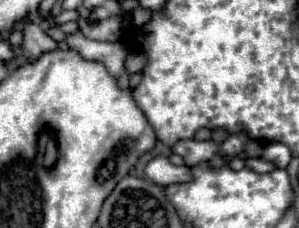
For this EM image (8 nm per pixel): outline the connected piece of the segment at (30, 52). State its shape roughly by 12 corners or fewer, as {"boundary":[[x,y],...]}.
{"boundary":[[23,22],[21,54],[27,60],[55,50],[49,38],[35,22]]}

